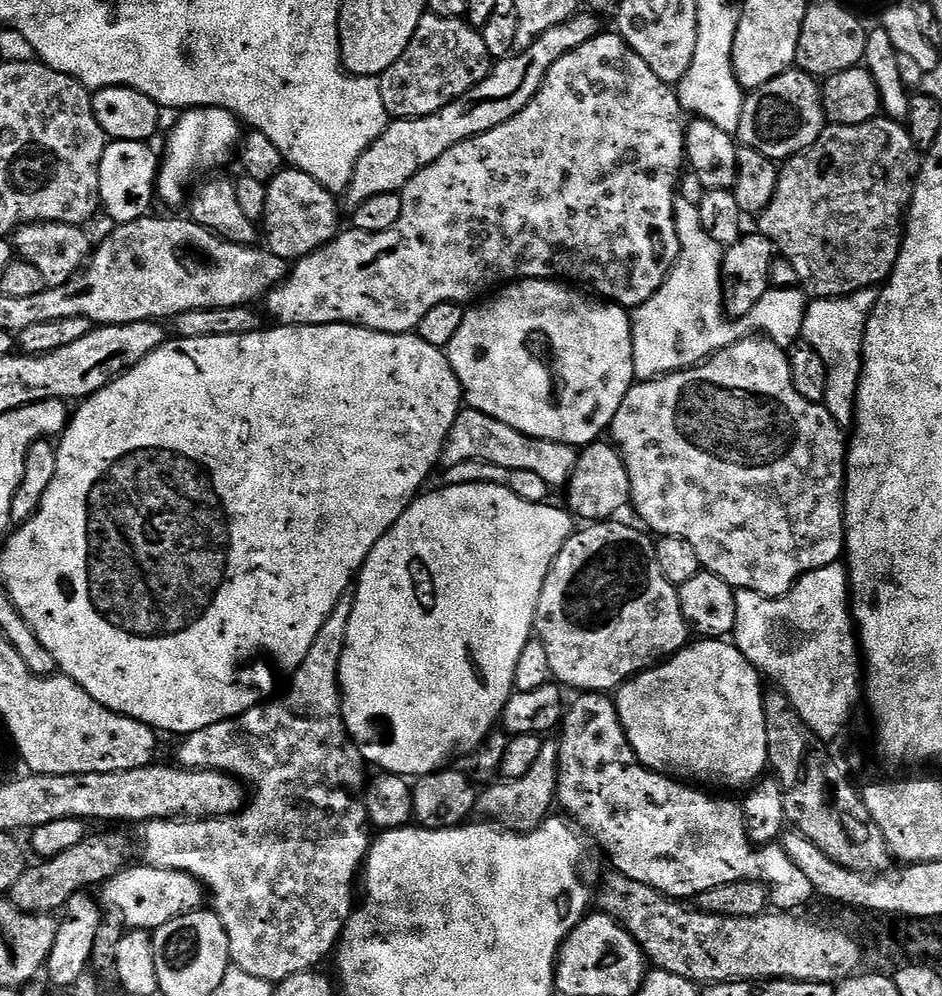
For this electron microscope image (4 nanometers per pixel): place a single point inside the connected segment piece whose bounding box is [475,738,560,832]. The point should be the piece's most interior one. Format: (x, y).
(525, 802)

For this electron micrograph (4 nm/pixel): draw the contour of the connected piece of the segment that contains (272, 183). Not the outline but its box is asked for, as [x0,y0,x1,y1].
[262,166,342,262]

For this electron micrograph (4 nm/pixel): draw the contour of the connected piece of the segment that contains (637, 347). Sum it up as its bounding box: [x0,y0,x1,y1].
[631,195,877,429]

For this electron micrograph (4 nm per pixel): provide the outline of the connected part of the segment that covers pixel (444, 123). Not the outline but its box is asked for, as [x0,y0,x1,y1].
[346,15,601,205]

